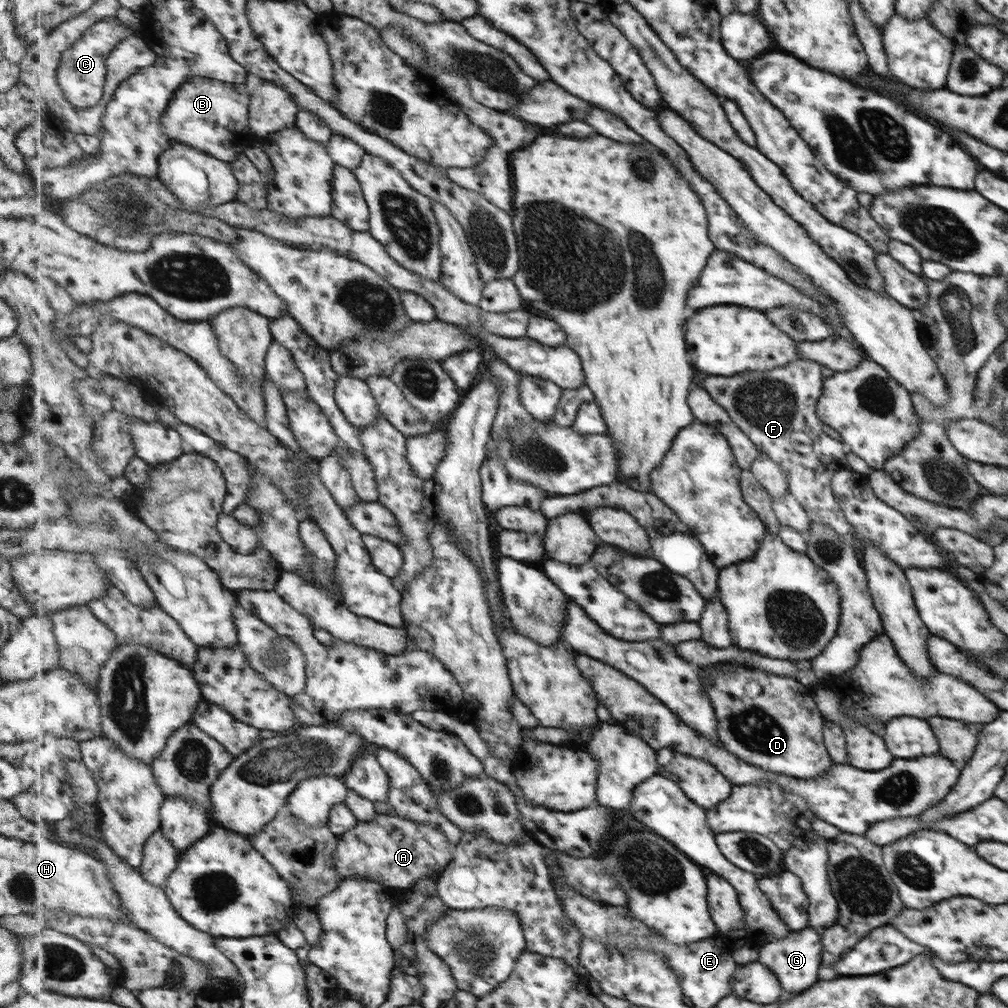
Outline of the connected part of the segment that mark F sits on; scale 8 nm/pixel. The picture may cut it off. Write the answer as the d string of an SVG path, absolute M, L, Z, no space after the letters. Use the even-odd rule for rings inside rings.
M802 357L791 362L790 365L783 366L780 369L775 369L773 371L746 372L727 377L707 376L707 378L703 378L703 382L701 382L701 387L706 389L707 394L710 395L710 397L714 399L719 406L722 406L723 410L726 410L728 417L733 421L733 424L736 424L737 428L739 428L743 434L747 435L747 438L754 443L759 452L765 453L773 462L776 462L780 466L780 469L785 474L786 483L788 484L788 492L791 496L795 497L795 500L797 500L797 502L803 508L804 512L807 514L807 517L809 517L812 522L826 523L826 526L833 527L834 531L838 534L838 538L845 538L850 542L858 542L854 536L853 527L846 521L846 517L843 515L842 508L839 506L839 502L836 500L835 494L833 493L833 486L831 485L833 474L835 474L835 472L838 470L848 468L846 463L847 447L836 437L836 435L832 434L825 428L825 425L816 415L817 399L822 396L822 389L824 385L825 380L821 375L821 365L813 362L813 360L809 358Z

